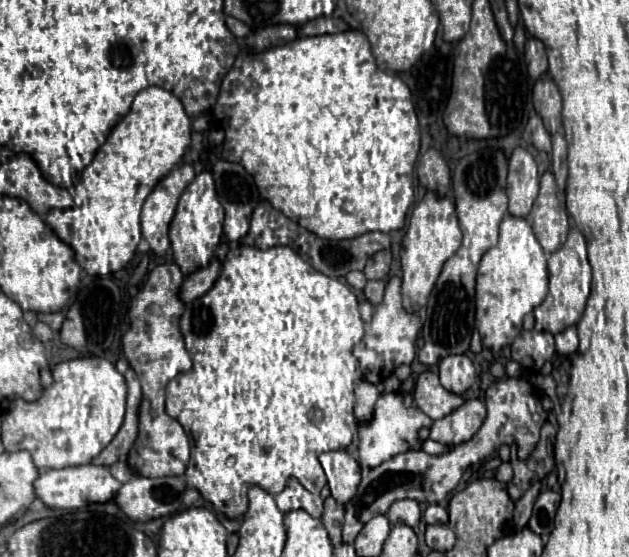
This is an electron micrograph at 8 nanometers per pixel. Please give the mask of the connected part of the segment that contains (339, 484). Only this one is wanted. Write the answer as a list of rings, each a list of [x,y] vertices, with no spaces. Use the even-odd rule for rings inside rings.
[[[346,450],[324,452],[318,456],[318,460],[324,468],[332,498],[338,500],[338,504],[346,504],[358,490],[361,481],[360,464]]]

